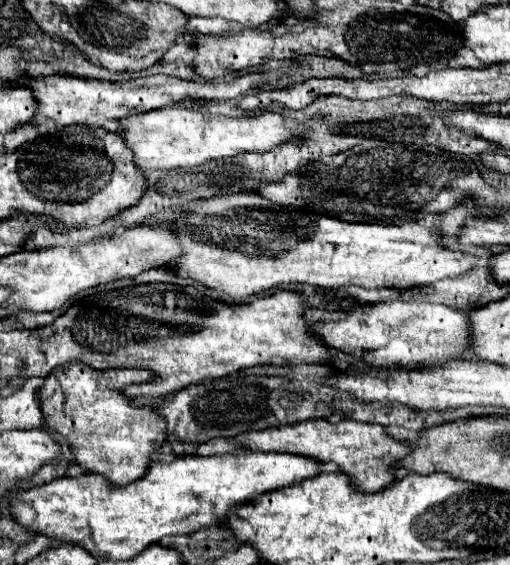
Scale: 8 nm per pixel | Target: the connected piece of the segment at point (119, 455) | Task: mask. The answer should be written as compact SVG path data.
M68 362L64 366L54 368L40 388L42 398L42 414L48 430L60 432L66 438L66 444L74 452L74 462L78 462L82 468L88 468L90 472L98 472L106 476L112 484L128 484L144 478L150 454L160 450L164 442L168 440L168 428L166 420L160 412L152 408L140 408L132 406L132 396L124 392L126 386L132 384L144 384L154 380L156 374L144 368L128 368L128 370L94 370L82 362Z

